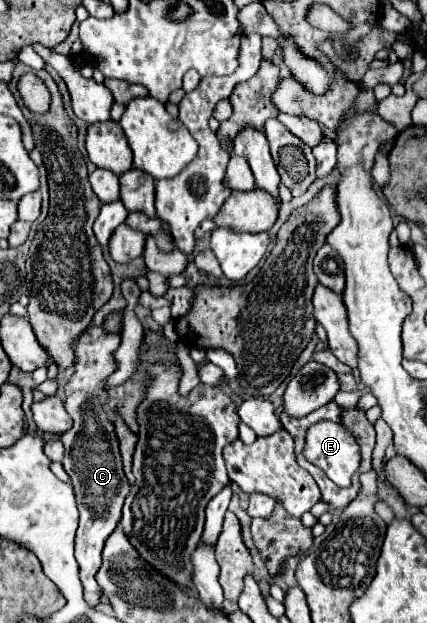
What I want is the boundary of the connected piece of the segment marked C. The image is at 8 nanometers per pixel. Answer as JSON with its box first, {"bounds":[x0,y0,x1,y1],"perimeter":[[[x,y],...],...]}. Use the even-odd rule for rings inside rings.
{"bounds":[61,325,129,607],"perimeter":[[[91,325],[81,335],[73,339],[73,353],[75,353],[75,373],[65,385],[65,409],[73,417],[73,427],[61,435],[61,443],[65,447],[63,469],[71,477],[71,485],[75,489],[81,523],[77,529],[75,539],[75,559],[79,563],[81,583],[85,601],[91,607],[99,605],[103,595],[101,587],[95,581],[95,575],[101,567],[101,551],[107,537],[115,531],[121,519],[121,507],[125,497],[129,495],[129,483],[123,473],[123,463],[119,455],[119,441],[115,435],[113,419],[103,411],[109,395],[107,395],[107,379],[111,373],[117,371],[115,351],[121,345],[121,335],[105,331],[103,325]]]}

